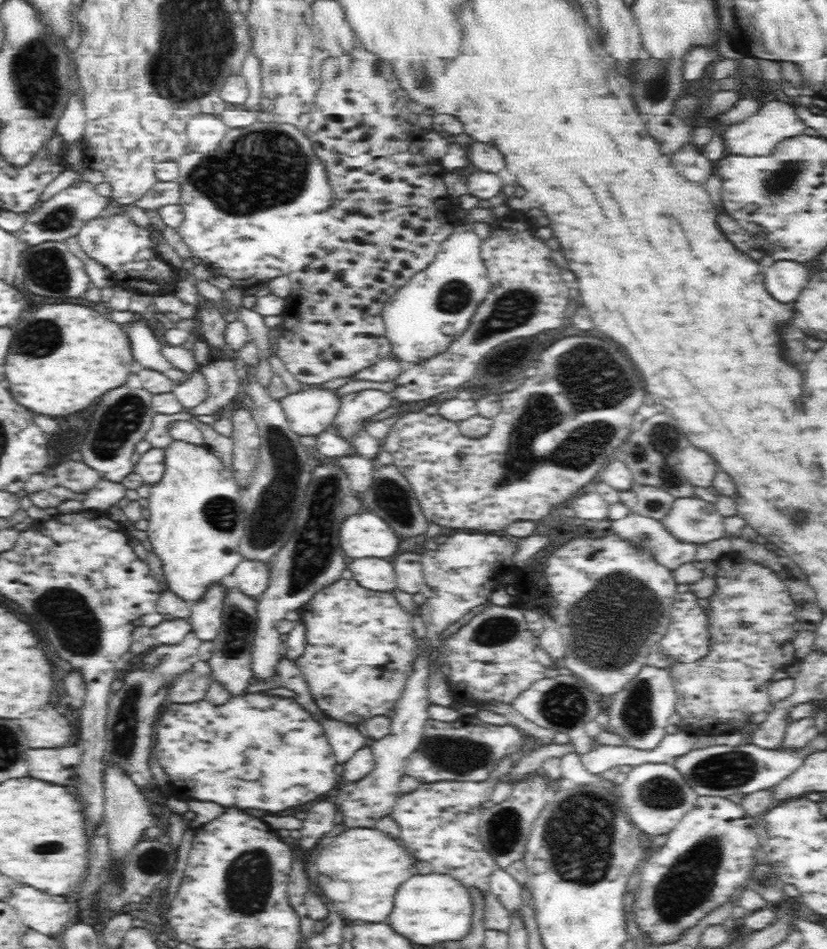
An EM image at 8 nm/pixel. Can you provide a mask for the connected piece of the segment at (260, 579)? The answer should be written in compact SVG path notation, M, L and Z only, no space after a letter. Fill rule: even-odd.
M261 562L238 563L230 573L234 578L233 590L237 590L239 594L256 603L268 586L269 569L268 564Z

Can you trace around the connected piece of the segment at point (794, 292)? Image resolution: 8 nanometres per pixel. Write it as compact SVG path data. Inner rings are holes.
M776 261L764 268L766 290L782 302L794 302L800 290L808 284L810 272L804 264L790 261Z

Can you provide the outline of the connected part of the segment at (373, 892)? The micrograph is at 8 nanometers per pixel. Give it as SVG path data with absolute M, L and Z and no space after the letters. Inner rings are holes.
M348 828L342 834L334 836L326 848L322 848L315 862L318 872L322 874L320 876L322 882L342 880L350 886L354 898L344 902L332 902L330 908L338 912L342 920L349 923L356 920L362 922L386 920L386 916L390 916L394 908L396 888L406 880L406 876L412 876L410 872L396 872L396 870L406 870L408 866L412 866L412 860L414 858L408 856L406 850L400 848L400 844L394 838L372 828Z

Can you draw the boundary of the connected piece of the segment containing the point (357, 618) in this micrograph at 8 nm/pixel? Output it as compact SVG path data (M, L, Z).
M354 578L338 580L332 586L322 588L302 610L300 616L306 626L306 652L296 662L304 672L306 682L312 688L312 694L319 708L328 716L346 720L348 724L365 722L372 716L385 715L400 698L403 680L414 658L414 638L411 618L395 597L388 592L372 592Z

